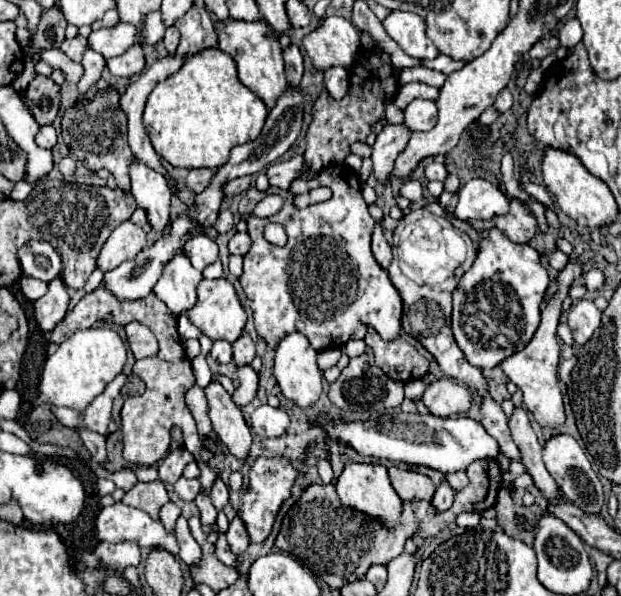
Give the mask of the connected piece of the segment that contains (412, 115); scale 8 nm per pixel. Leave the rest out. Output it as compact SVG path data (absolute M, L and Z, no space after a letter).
M414 99L404 109L404 121L412 131L430 131L436 125L436 119L438 119L436 101Z

